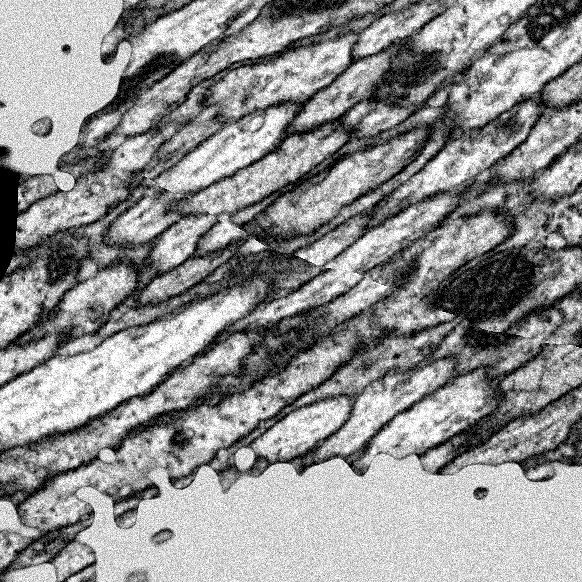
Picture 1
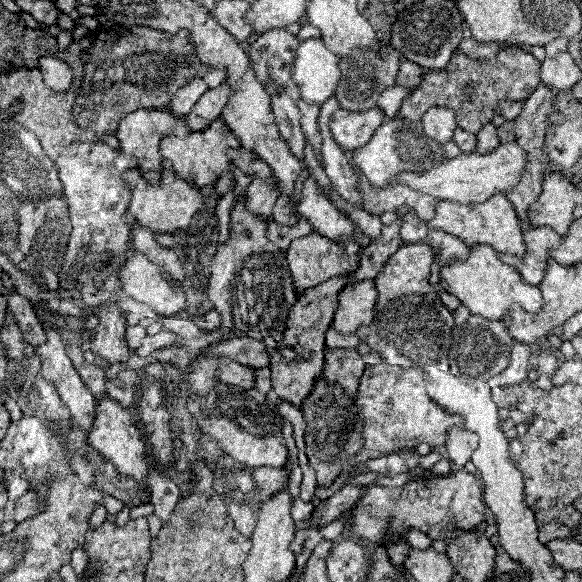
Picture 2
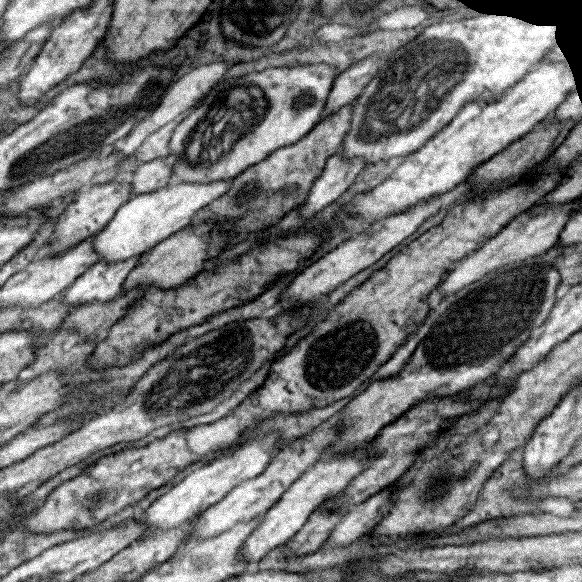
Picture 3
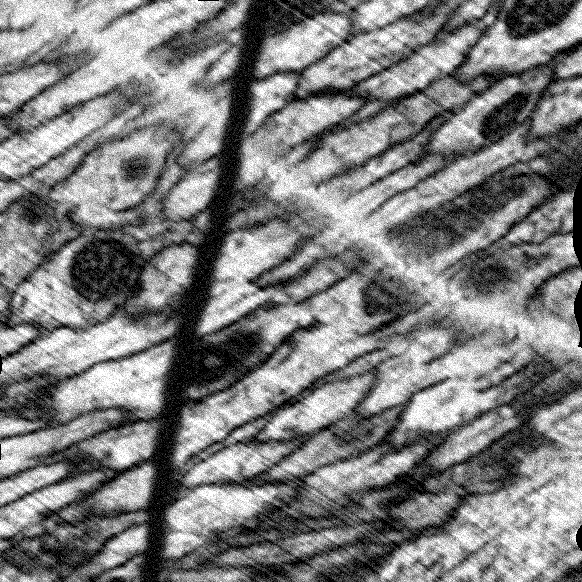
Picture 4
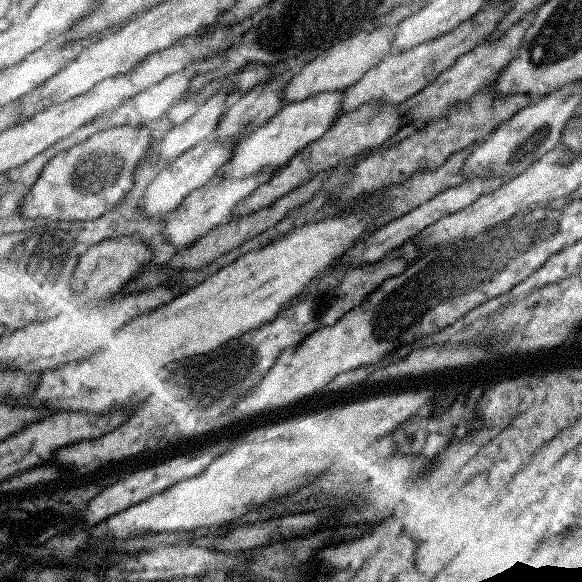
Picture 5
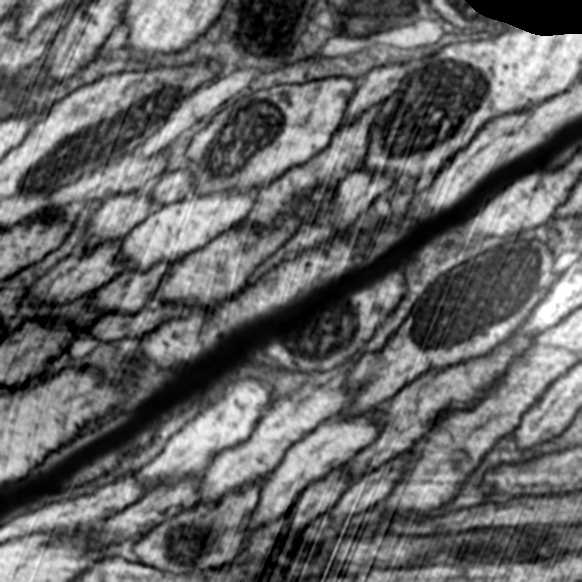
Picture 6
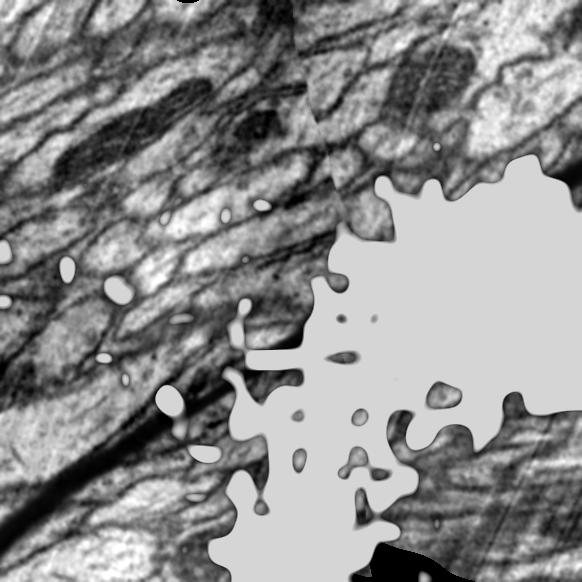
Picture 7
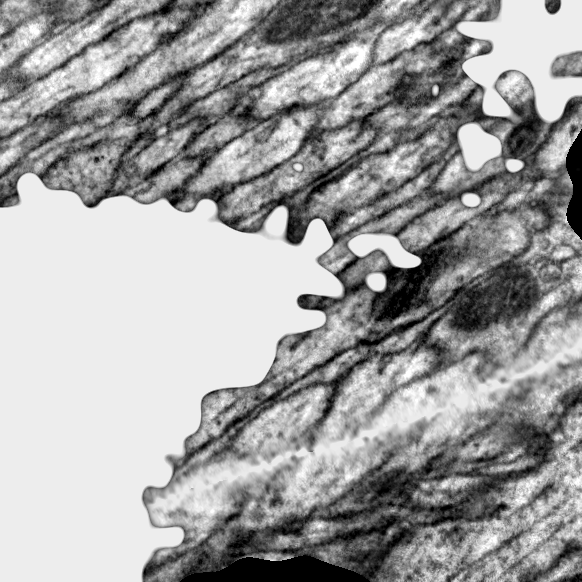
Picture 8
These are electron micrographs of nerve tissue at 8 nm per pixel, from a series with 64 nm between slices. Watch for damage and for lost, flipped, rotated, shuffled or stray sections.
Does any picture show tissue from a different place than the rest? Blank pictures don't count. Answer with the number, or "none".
2

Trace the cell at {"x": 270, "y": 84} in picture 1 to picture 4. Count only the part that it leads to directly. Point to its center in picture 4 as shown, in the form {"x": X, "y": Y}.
{"x": 309, "y": 42}

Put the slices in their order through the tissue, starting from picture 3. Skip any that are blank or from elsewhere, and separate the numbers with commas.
3, 6, 7, 1, 8, 4, 5

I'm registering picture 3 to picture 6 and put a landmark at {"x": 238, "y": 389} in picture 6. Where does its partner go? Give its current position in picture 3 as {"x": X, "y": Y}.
{"x": 264, "y": 427}

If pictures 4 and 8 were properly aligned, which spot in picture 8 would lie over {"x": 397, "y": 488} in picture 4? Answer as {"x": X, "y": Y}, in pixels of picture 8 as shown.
{"x": 393, "y": 472}

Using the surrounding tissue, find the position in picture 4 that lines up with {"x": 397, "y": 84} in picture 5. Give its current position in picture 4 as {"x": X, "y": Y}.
{"x": 371, "y": 56}

